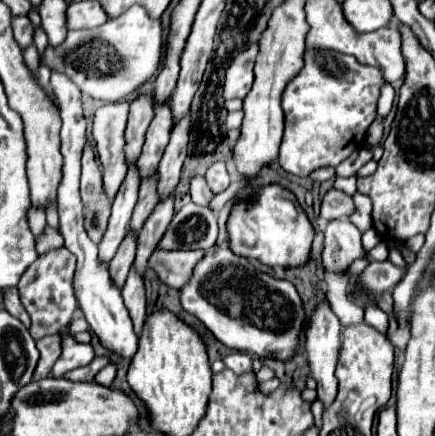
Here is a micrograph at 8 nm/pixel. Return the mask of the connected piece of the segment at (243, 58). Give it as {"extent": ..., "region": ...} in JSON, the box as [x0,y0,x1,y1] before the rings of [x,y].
{"extent":[223,43,257,99],"region":[[[253,43],[249,49],[241,51],[235,61],[227,69],[225,85],[223,85],[223,97],[225,99],[243,99],[251,85],[253,85],[253,65],[255,65],[255,55],[257,55],[257,45]]]}

